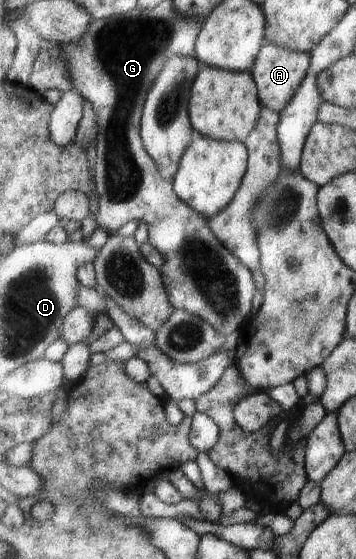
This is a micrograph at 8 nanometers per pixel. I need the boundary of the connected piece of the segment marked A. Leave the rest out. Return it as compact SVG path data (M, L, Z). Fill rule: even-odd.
M268 41L261 48L254 68L251 70L259 88L261 105L274 112L281 113L293 100L302 81L307 77L311 56L308 53L293 51Z

